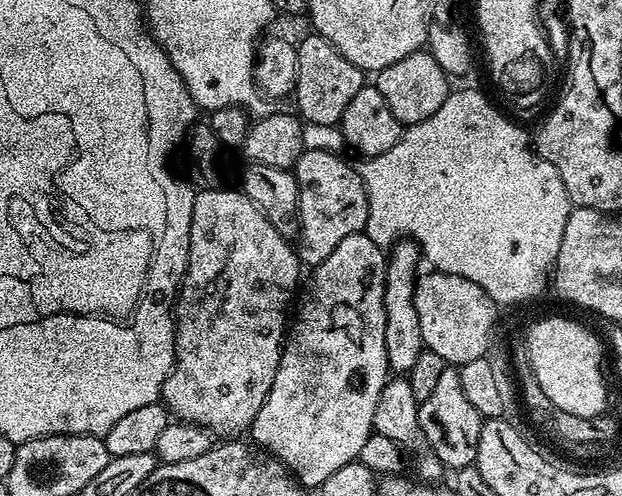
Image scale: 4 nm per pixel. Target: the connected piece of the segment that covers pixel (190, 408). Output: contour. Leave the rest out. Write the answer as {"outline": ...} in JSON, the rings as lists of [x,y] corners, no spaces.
{"outline":[[[208,186],[205,187],[205,192],[197,191],[192,198],[192,221],[190,222],[190,254],[188,255],[188,269],[184,275],[184,282],[180,286],[180,291],[178,293],[178,299],[176,301],[176,307],[174,309],[174,323],[175,323],[175,333],[176,333],[176,360],[172,364],[172,373],[166,378],[164,387],[162,389],[162,403],[165,408],[168,409],[169,413],[177,421],[183,422],[185,424],[197,424],[199,428],[207,430],[209,433],[215,434],[220,438],[236,438],[239,432],[247,433],[252,427],[254,418],[258,418],[258,410],[262,410],[262,402],[266,402],[266,394],[270,394],[270,386],[274,386],[274,374],[278,374],[278,362],[280,361],[280,351],[284,348],[284,342],[286,339],[286,329],[290,324],[290,312],[288,316],[288,303],[292,300],[292,291],[296,288],[296,283],[300,280],[300,271],[302,271],[302,265],[300,263],[300,258],[295,247],[292,248],[289,241],[284,237],[277,228],[268,221],[265,216],[256,209],[254,202],[250,202],[250,198],[246,198],[243,191],[236,190],[236,192],[231,192],[233,189],[228,186]]]}

